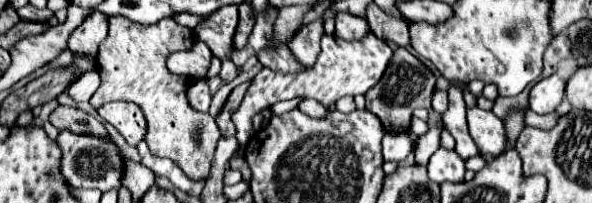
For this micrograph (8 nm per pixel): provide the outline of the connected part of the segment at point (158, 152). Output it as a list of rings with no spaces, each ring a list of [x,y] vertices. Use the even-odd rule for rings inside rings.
[[[109,16],[107,38],[99,44],[97,64],[101,84],[91,96],[91,106],[99,108],[111,100],[127,100],[141,108],[147,120],[145,142],[155,156],[171,158],[191,180],[207,180],[211,162],[221,138],[213,116],[193,110],[187,102],[187,78],[175,76],[167,70],[165,58],[171,52],[187,50],[195,42],[193,30],[179,26],[173,18],[163,18],[157,24],[141,26],[129,18]],[[197,134],[201,144],[197,142]]]

